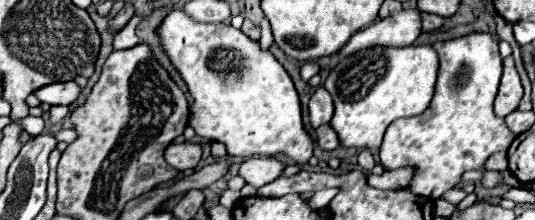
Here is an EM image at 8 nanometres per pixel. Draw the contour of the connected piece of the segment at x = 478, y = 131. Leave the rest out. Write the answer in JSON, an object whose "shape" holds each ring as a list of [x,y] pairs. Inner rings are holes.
{"shape":[[[474,31],[458,39],[436,41],[432,47],[436,47],[436,53],[440,59],[434,99],[422,115],[396,119],[396,123],[388,127],[384,135],[384,143],[380,147],[380,163],[384,165],[384,169],[398,169],[406,165],[418,167],[418,173],[410,181],[410,189],[420,196],[435,201],[444,193],[444,189],[448,191],[450,187],[456,187],[460,183],[460,177],[464,171],[482,169],[492,153],[508,151],[516,135],[508,129],[504,119],[496,117],[492,111],[492,103],[498,93],[498,83],[502,75],[502,57],[498,51],[496,37],[484,31]]]}

